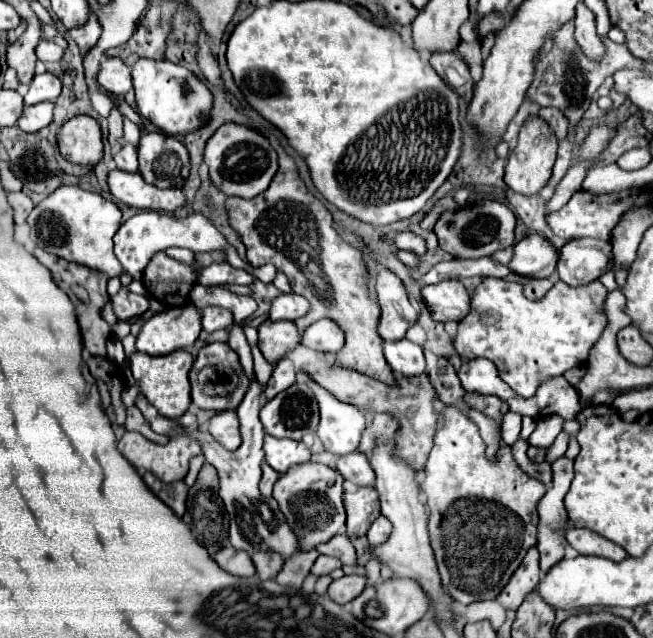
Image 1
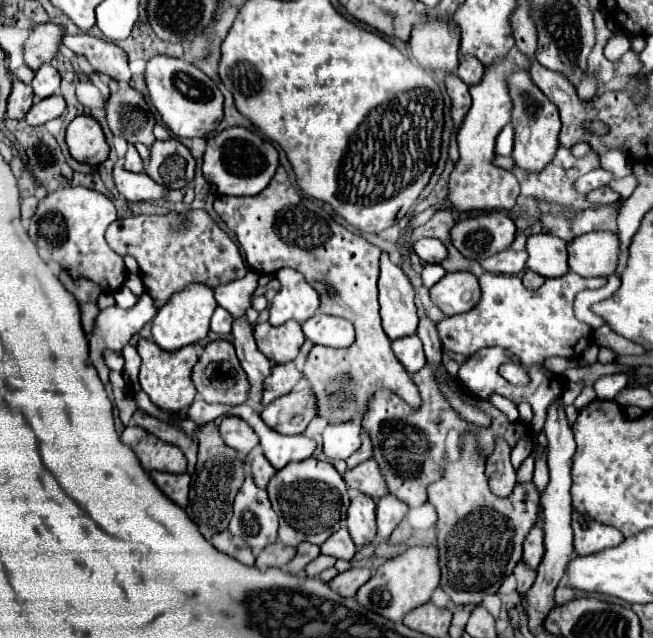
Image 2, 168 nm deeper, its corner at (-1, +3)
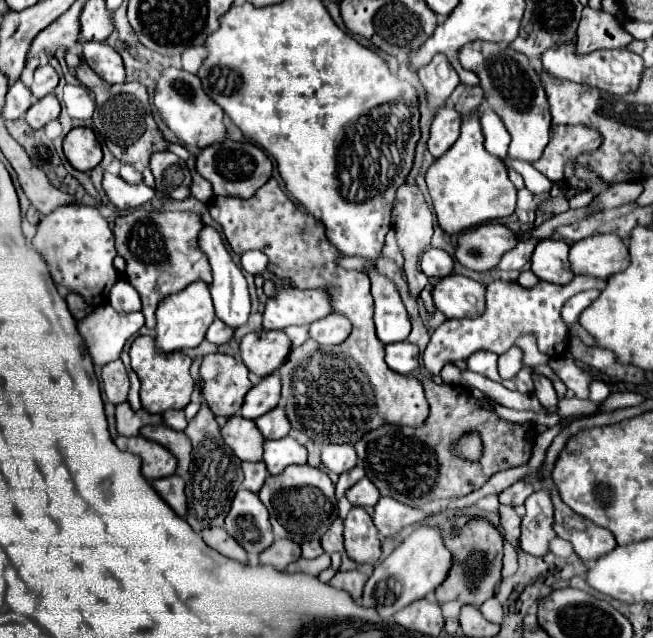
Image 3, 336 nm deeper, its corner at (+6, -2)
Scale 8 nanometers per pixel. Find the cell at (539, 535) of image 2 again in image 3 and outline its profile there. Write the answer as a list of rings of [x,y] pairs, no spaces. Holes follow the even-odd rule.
[[[537,488],[525,500],[525,516],[521,520],[521,550],[531,556],[545,556],[553,532],[553,504],[547,492]]]

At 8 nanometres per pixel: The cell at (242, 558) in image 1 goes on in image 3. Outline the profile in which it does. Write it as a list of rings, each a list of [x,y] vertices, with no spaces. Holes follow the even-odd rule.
[[[207,528],[201,532],[201,536],[203,536],[205,544],[211,546],[213,550],[217,550],[219,554],[247,564],[247,552],[223,528]]]

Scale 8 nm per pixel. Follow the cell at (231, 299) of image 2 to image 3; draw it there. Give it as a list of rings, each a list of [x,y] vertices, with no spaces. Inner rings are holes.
[[[249,250],[241,256],[241,264],[243,264],[243,270],[255,276],[267,269],[267,256],[257,250]]]

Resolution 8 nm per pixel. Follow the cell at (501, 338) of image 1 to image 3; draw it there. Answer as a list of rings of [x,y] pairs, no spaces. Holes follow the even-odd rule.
[[[575,276],[569,284],[557,286],[549,282],[539,282],[535,288],[521,288],[517,282],[495,280],[485,286],[487,306],[479,318],[461,318],[461,320],[445,320],[435,332],[423,352],[423,364],[427,374],[439,374],[447,362],[467,360],[473,352],[489,350],[495,354],[507,352],[515,346],[515,340],[533,334],[537,346],[543,354],[551,358],[565,356],[569,350],[569,330],[561,320],[561,306],[575,294],[589,288],[605,288],[605,280],[591,276]]]

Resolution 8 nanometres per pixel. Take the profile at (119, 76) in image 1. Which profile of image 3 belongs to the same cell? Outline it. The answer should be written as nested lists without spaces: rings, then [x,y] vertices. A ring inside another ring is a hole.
[[[83,42],[81,60],[95,70],[105,82],[119,84],[125,82],[125,68],[121,56],[107,44],[101,42]]]

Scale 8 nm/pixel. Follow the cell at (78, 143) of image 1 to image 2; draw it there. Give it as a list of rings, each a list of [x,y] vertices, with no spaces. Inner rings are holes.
[[[80,115],[72,119],[66,131],[66,143],[70,149],[70,155],[88,165],[100,165],[108,157],[108,143],[102,133],[102,127],[96,119],[88,115]]]

